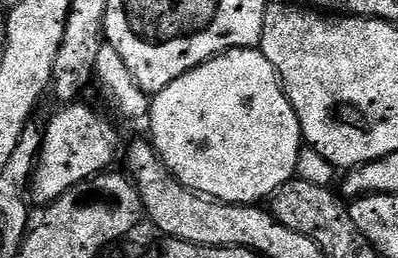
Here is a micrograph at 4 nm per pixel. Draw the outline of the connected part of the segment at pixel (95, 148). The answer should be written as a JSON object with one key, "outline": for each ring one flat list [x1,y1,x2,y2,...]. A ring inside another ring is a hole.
{"outline":[[74,101,57,109,59,111,47,121,42,131,42,151,38,154,38,166,34,168,29,190,35,204,56,202,64,193,68,193,68,189,85,183,95,175,109,172,113,168,110,166,120,159,122,139,104,116,85,107,82,101]]}

